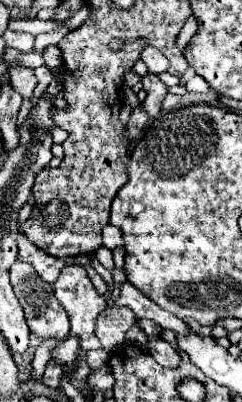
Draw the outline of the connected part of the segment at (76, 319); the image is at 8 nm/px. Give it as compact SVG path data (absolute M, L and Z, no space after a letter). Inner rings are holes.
M82 264L64 266L58 280L52 284L58 302L70 316L72 330L68 338L78 338L82 350L100 348L98 338L94 338L94 326L98 314L108 306L106 300L94 290L88 280L86 268Z

